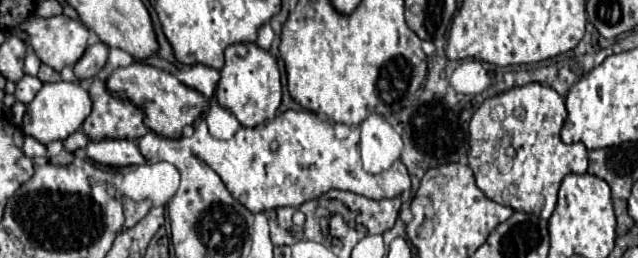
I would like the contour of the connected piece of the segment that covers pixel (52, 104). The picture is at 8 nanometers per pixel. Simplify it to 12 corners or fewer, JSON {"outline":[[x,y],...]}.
{"outline":[[43,83],[21,129],[39,143],[63,141],[89,113],[79,83]]}

